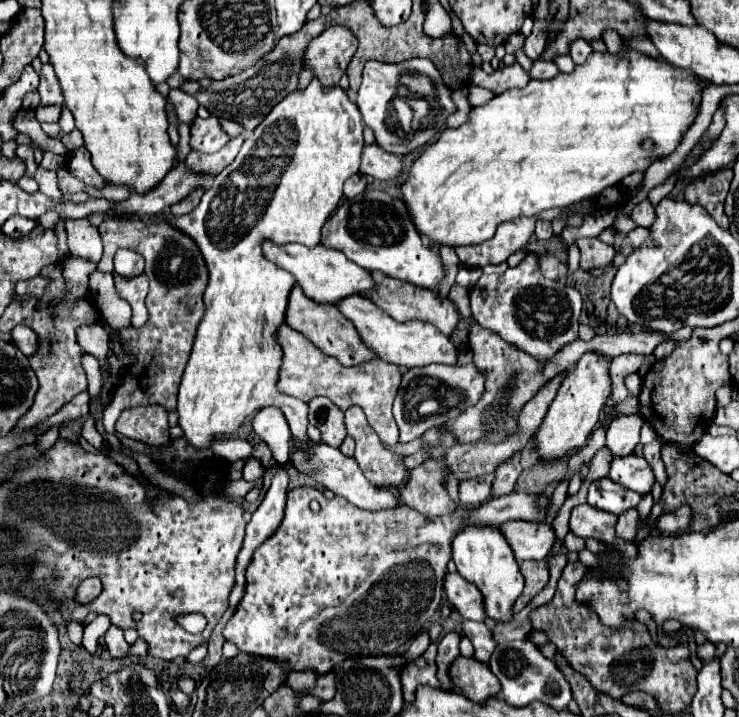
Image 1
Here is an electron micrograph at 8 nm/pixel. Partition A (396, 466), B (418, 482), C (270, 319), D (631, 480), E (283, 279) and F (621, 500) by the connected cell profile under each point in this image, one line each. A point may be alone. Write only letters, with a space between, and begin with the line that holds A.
A
B
C E
D
F

